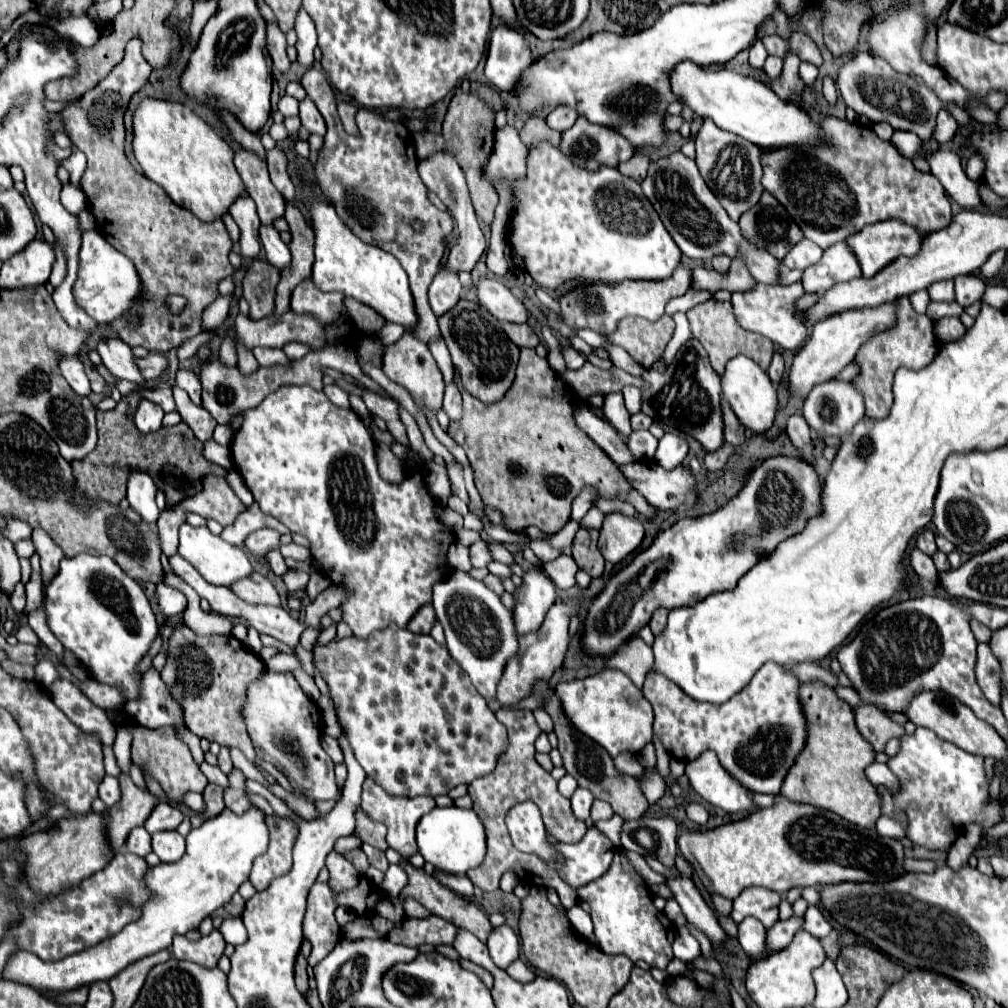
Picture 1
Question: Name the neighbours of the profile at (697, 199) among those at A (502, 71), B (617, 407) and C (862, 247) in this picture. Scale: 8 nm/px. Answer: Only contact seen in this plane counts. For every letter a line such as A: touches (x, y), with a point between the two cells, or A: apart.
A: apart
B: apart
C: apart

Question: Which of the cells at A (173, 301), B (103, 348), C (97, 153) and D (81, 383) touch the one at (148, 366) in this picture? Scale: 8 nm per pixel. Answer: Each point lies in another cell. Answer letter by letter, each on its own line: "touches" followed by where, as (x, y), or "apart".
A: apart
B: touches (139, 370)
C: touches (156, 350)
D: apart

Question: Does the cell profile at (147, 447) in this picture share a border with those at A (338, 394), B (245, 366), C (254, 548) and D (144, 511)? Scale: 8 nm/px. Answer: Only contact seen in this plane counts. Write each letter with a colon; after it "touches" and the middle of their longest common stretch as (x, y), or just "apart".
A: apart
B: apart
C: apart
D: touches (142, 471)

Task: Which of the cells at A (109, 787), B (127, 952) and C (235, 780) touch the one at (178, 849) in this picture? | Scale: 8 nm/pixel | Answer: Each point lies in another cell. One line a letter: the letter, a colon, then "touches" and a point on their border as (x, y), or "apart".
A: apart
B: touches (181, 857)
C: apart

